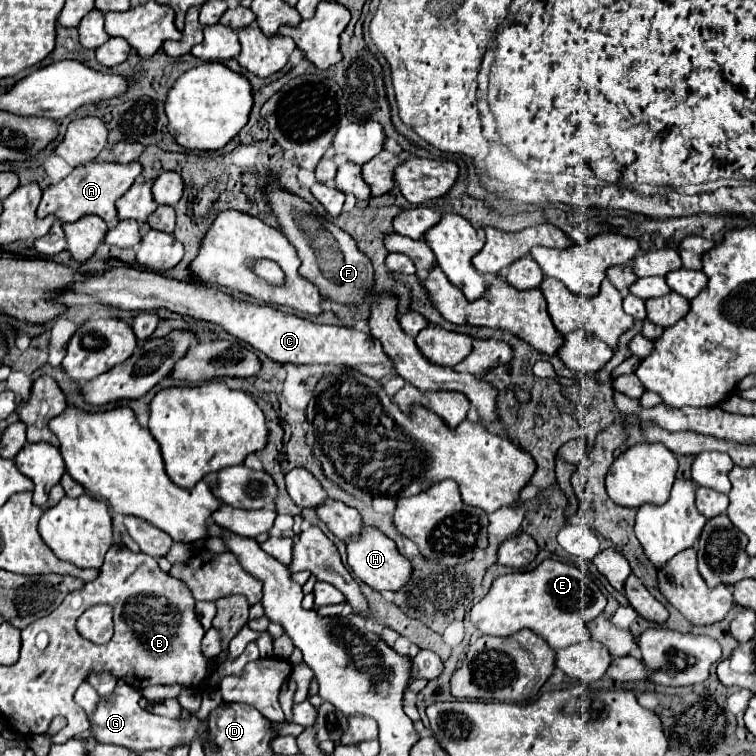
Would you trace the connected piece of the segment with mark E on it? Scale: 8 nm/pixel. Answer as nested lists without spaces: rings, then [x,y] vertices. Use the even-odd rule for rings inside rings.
[[[543,560],[535,570],[499,576],[493,582],[491,590],[483,596],[483,600],[471,608],[471,622],[477,626],[481,634],[491,634],[491,636],[511,636],[521,628],[529,628],[541,638],[545,638],[553,650],[561,650],[591,638],[587,630],[587,622],[597,618],[603,612],[605,604],[607,598],[603,596],[603,592],[581,568],[577,568],[575,564],[563,564],[559,560]]]

